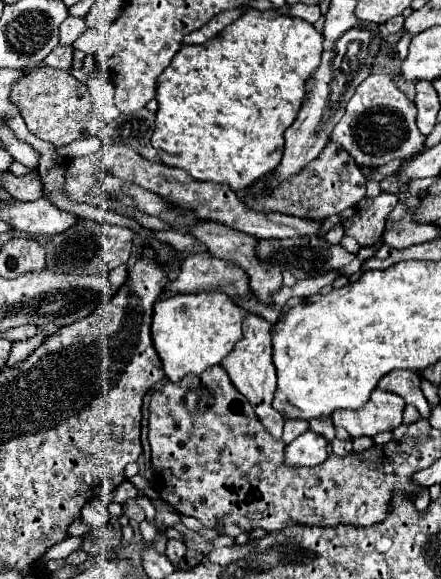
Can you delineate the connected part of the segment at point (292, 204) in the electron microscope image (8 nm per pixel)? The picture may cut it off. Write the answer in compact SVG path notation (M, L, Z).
M329 142L323 148L323 154L299 174L299 178L291 178L291 182L283 182L283 190L275 194L275 198L261 198L251 206L251 210L261 212L283 212L299 218L311 218L311 220L325 220L329 216L335 216L343 212L349 206L355 206L365 196L365 178L355 164L355 160L347 154L345 148L341 148L335 142Z

